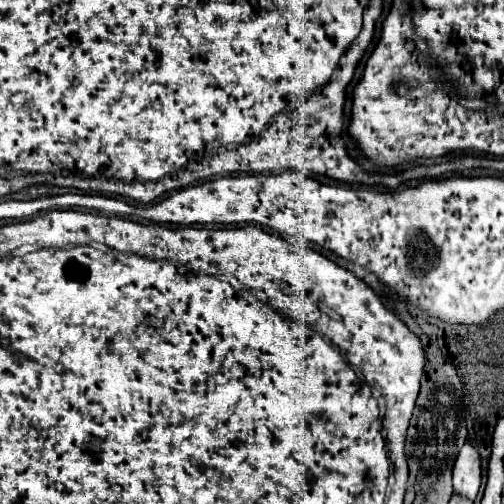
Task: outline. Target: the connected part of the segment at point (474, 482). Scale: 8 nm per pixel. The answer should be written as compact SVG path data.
M468 439L454 463L454 491L468 499L474 499L480 489L480 483L482 483L480 453Z

